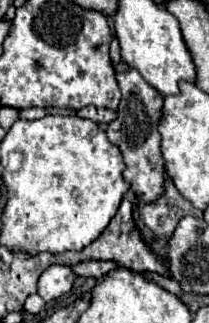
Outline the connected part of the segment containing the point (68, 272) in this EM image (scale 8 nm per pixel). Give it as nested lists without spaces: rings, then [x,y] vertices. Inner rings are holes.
[[[52,265],[48,267],[38,281],[38,295],[44,301],[52,301],[72,289],[74,283],[74,271],[66,265]]]

